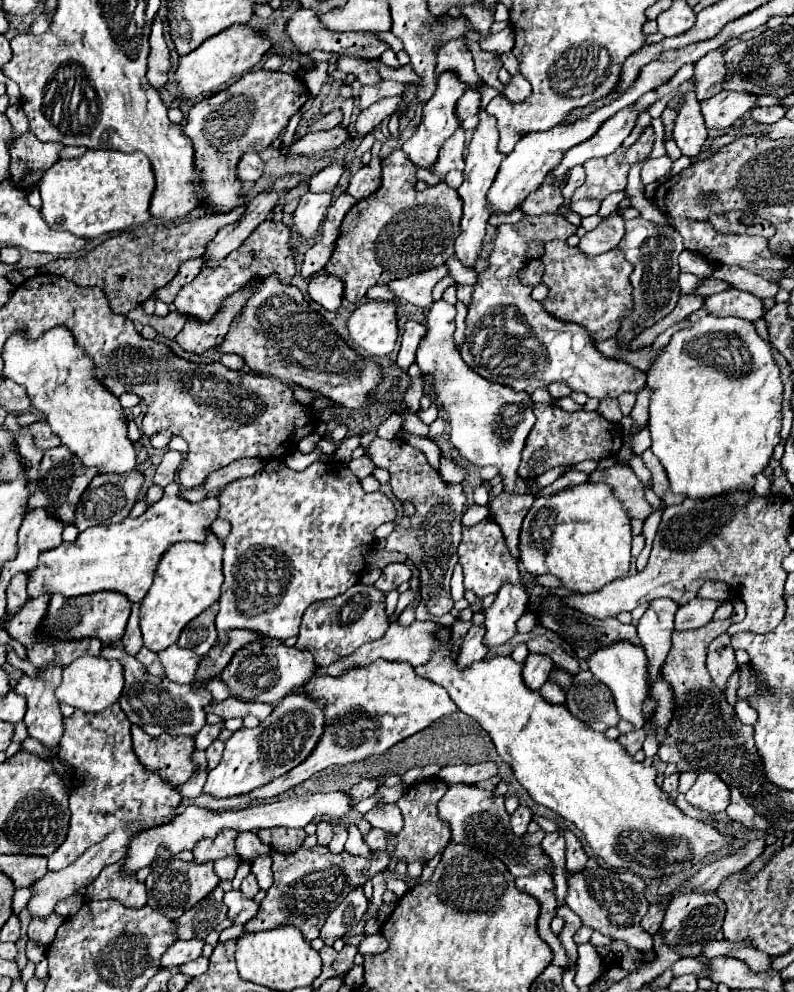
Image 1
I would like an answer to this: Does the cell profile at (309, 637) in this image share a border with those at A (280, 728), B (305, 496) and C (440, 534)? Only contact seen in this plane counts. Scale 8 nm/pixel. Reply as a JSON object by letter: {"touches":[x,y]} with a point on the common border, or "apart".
{"A":"apart","B":{"touches":[323,599]},"C":"apart"}

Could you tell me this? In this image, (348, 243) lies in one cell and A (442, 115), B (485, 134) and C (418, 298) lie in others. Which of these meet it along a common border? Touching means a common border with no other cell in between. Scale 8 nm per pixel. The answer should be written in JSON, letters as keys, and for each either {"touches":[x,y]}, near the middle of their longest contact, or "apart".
{"A":{"touches":[407,156]},"B":{"touches":[459,222]},"C":{"touches":[416,273]}}

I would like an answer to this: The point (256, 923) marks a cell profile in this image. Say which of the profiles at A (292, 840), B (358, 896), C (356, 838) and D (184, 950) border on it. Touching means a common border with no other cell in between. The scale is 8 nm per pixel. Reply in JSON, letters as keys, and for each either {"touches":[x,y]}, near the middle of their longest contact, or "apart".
{"A":{"touches":[288,853]},"B":{"touches":[336,907]},"C":{"touches":[358,855]},"D":"apart"}

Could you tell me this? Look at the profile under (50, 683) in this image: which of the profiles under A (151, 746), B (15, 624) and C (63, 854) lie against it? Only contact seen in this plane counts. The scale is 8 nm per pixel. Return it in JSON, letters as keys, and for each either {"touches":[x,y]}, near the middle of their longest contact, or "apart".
{"A":"apart","B":{"touches":[51,664]},"C":{"touches":[62,733]}}

